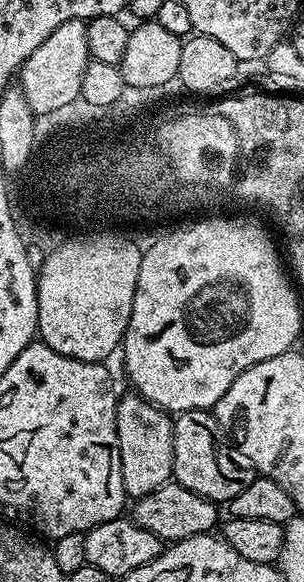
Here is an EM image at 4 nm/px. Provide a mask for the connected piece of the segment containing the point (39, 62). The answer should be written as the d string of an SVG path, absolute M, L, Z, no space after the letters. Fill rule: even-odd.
M81 19L64 21L60 29L52 29L48 41L42 42L20 68L20 86L35 116L50 113L73 104L82 94L84 69L90 64L87 24Z

